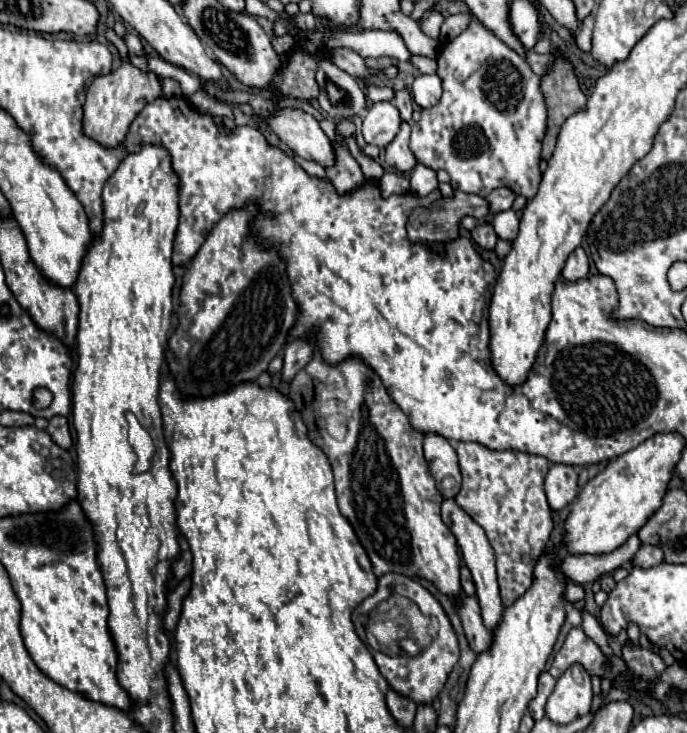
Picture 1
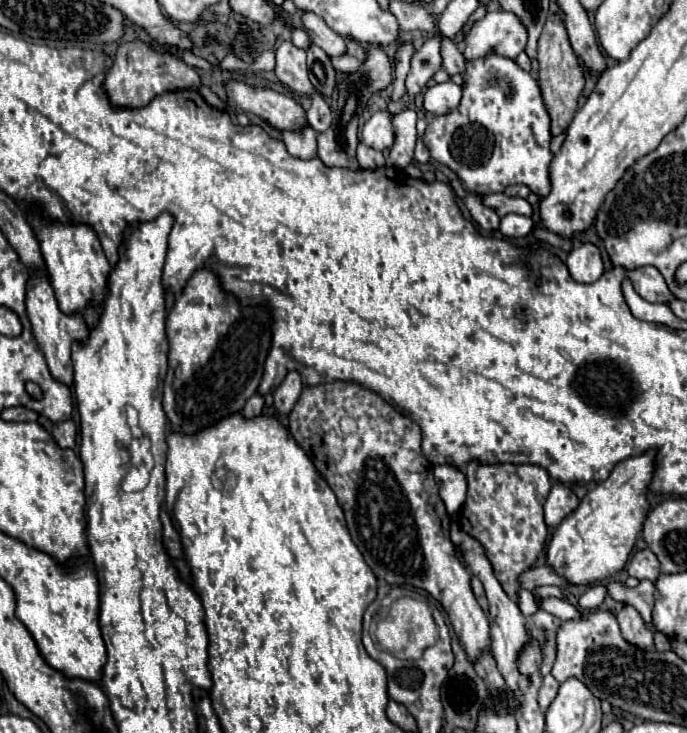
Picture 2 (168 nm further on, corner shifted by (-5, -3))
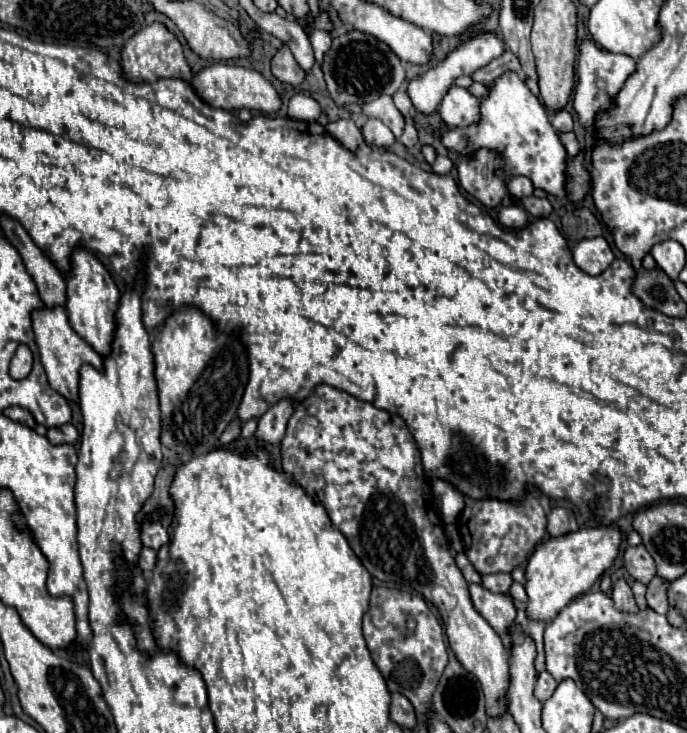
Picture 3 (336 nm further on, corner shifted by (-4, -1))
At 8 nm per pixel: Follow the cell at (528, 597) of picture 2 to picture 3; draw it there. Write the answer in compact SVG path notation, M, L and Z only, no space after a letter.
M470 584L470 598L472 598L472 604L474 604L474 608L488 620L488 624L502 636L502 642L506 644L506 648L508 648L508 644L510 644L510 636L506 634L506 628L514 622L514 618L516 618L516 606L514 606L514 602L512 602L512 598L510 596L506 596L506 594L494 594L494 592L488 592L484 586L480 586L480 584Z

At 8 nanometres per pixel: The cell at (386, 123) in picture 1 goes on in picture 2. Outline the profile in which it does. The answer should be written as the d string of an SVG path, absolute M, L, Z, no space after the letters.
M375 112L363 126L363 142L375 150L387 150L393 146L395 140L395 132L391 126L391 118L389 112Z

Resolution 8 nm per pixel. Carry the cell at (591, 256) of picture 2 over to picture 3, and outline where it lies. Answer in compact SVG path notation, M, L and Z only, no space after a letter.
M598 236L598 238L590 238L590 240L580 240L572 248L572 258L574 258L576 266L580 270L584 270L586 274L600 276L614 260L614 254L612 254L608 242L602 236Z

